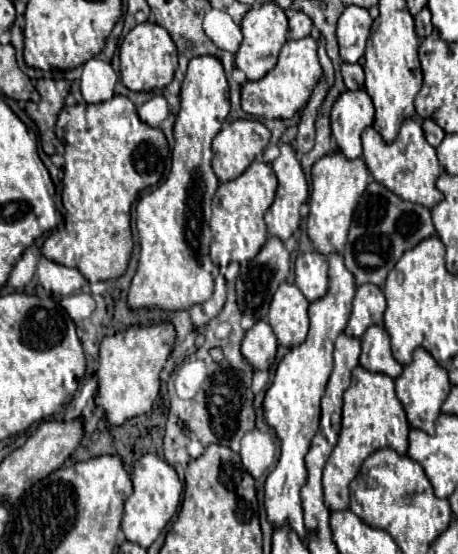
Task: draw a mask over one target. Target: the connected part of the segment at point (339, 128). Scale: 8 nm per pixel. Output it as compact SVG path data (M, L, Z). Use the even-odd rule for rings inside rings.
M364 88L344 90L330 112L332 134L346 158L362 156L360 134L374 120L374 104Z

